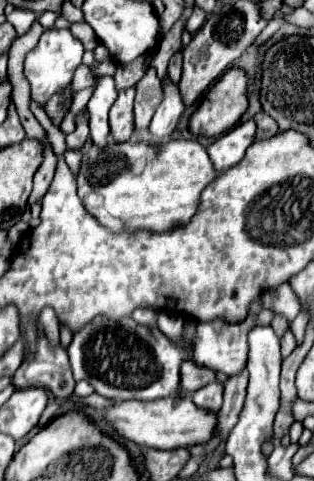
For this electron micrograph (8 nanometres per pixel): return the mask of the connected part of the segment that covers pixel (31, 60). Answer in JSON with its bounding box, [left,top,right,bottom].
[25,29,83,107]

